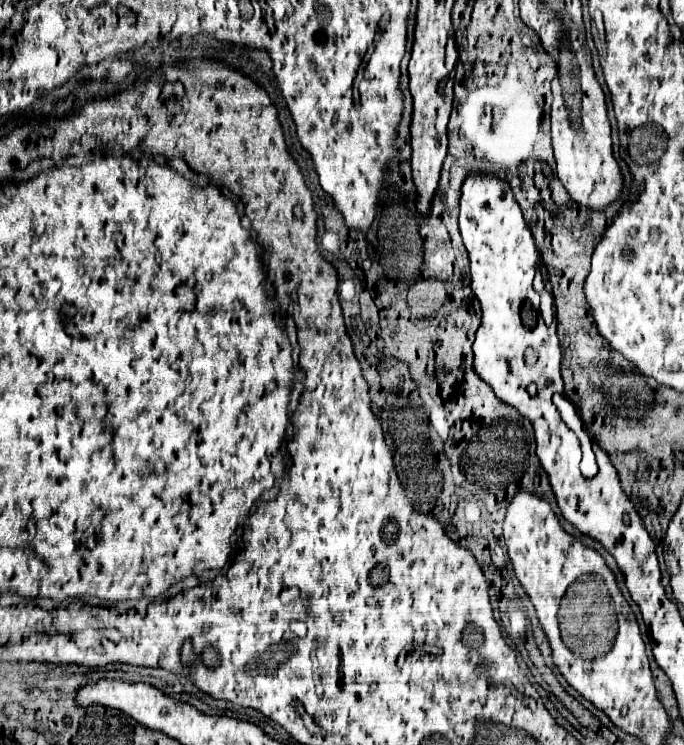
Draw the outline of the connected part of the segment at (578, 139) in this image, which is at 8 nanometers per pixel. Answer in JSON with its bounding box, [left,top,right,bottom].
[550,69,624,211]

